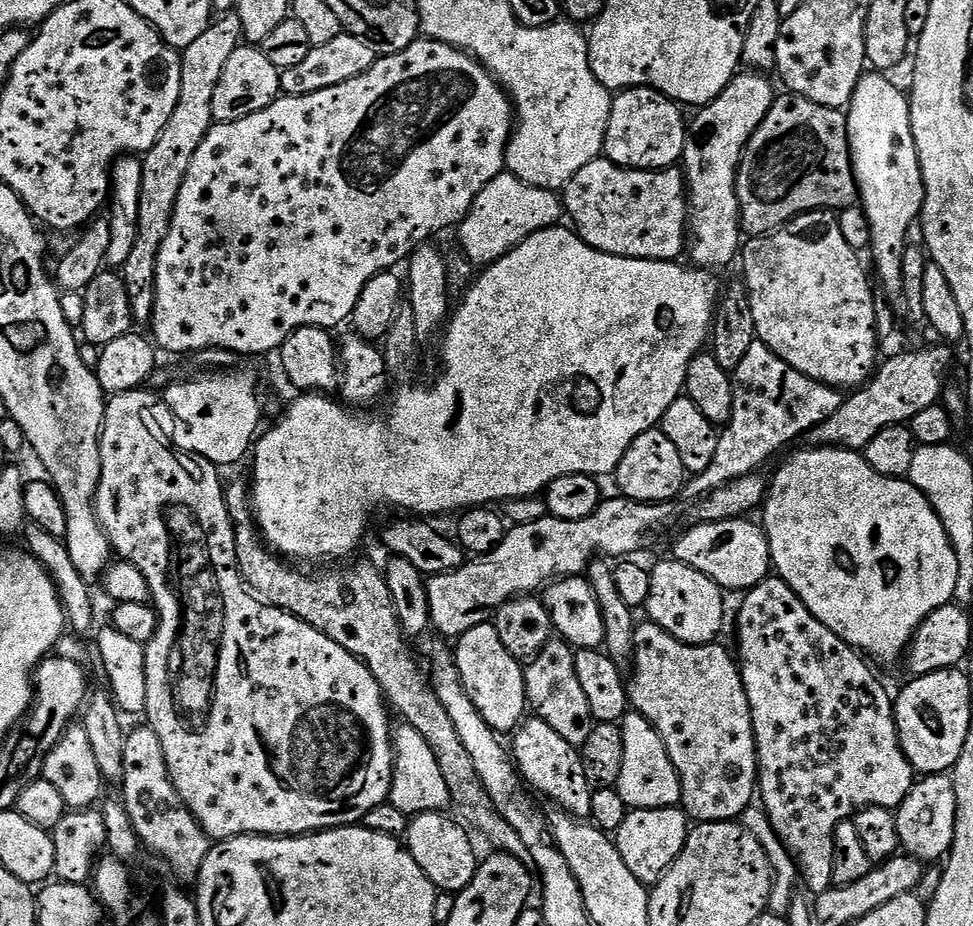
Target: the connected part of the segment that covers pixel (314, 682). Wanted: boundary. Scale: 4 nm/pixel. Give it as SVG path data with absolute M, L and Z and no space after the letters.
M137 390L134 392L123 392L117 396L111 397L104 406L104 426L100 430L100 465L102 466L102 474L100 475L100 485L96 491L96 521L100 523L100 529L106 534L108 543L112 546L112 551L119 559L124 560L128 564L138 566L138 570L142 570L142 574L146 578L146 582L150 586L151 605L156 609L156 633L154 638L145 647L145 676L146 676L146 702L143 715L148 716L146 720L147 727L154 730L154 734L158 734L158 742L162 742L162 754L166 754L166 766L170 774L170 782L174 782L174 790L178 790L178 794L182 798L182 802L190 810L190 814L194 814L194 818L202 826L202 830L208 836L209 841L219 842L229 840L235 836L306 836L313 832L325 832L331 828L351 828L359 825L366 818L366 814L370 814L370 810L374 810L374 806L382 806L386 803L390 794L390 786L392 785L392 733L393 725L388 725L388 712L390 716L390 708L386 703L384 692L380 689L380 683L374 678L374 674L370 674L370 670L356 656L351 656L342 646L338 646L338 642L334 642L330 638L326 638L326 634L322 634L318 630L314 630L314 626L310 626L306 622L302 622L294 614L290 614L286 610L278 610L269 604L263 604L248 585L244 583L240 567L238 566L238 558L236 557L236 528L232 524L232 519L228 513L228 503L224 497L226 488L222 483L220 485L220 476L217 465L210 463L206 458L201 456L185 455L177 448L174 442L174 430L176 429L176 419L170 414L170 410L166 406L166 402L155 391L152 390Z

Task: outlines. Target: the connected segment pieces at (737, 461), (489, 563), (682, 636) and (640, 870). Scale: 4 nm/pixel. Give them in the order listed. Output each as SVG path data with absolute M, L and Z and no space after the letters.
M759 342L750 346L746 358L742 358L738 370L731 372L730 379L732 413L720 432L714 462L706 466L706 470L695 473L684 485L682 496L689 502L699 500L734 478L763 469L763 464L779 448L794 443L799 436L800 439L807 437L809 430L826 422L826 418L830 418L830 414L834 414L845 399L841 389L820 384L814 378L794 370L794 366L778 358L778 354Z
M613 495L613 500L601 499L600 504L590 514L590 518L581 520L563 520L557 516L541 514L537 520L528 520L517 528L509 527L505 531L502 542L494 550L484 556L469 559L462 567L452 572L443 572L437 576L429 576L426 580L428 601L430 602L431 627L436 628L444 636L458 638L479 624L487 624L495 617L496 611L513 598L525 594L536 594L549 582L559 581L566 576L584 576L588 565L597 558L628 558L640 548L640 543L655 530L659 524L664 524L676 512L676 504L640 504L636 500L627 500L625 496Z
M667 558L661 564L651 565L650 598L646 605L647 619L666 630L674 638L684 644L710 644L717 639L720 627L724 624L724 596L725 593L706 574L678 562L674 558Z
M683 807L634 808L626 814L626 822L618 826L614 843L630 874L634 874L634 878L641 880L645 886L654 886L664 877L678 854L682 854L689 831L690 817Z

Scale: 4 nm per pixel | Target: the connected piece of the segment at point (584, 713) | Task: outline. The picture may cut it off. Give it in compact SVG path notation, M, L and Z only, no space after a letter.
M559 638L549 640L539 654L527 661L524 668L524 689L531 711L545 720L557 734L562 734L566 742L581 749L586 738L590 738L594 721L590 714L590 705L586 703L586 694L578 682L578 674L574 674L575 657L576 652L572 645L565 644Z

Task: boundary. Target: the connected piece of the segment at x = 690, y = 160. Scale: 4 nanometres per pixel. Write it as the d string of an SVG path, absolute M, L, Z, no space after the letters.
M751 70L743 74L737 74L732 81L708 104L699 109L696 117L691 117L687 125L688 137L684 143L684 159L682 171L686 185L686 195L690 209L690 252L692 248L691 263L695 267L705 270L717 270L724 268L732 259L737 259L742 248L742 225L740 222L740 203L738 202L738 190L736 179L740 169L740 160L744 157L744 147L750 142L750 138L756 135L758 126L766 118L766 114L772 108L774 91L767 75L757 74Z

